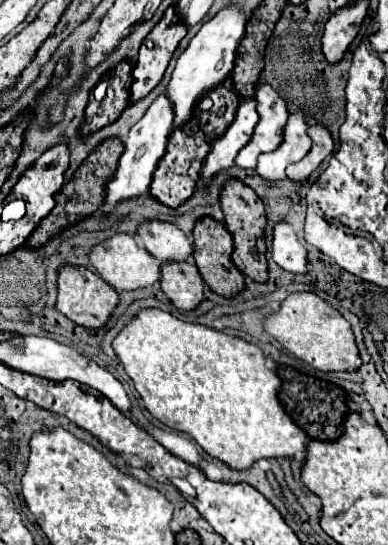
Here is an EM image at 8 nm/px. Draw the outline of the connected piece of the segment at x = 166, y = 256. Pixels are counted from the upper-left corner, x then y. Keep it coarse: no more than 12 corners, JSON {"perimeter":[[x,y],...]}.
{"perimeter":[[144,223],[138,237],[162,263],[188,261],[192,239],[172,223]]}

